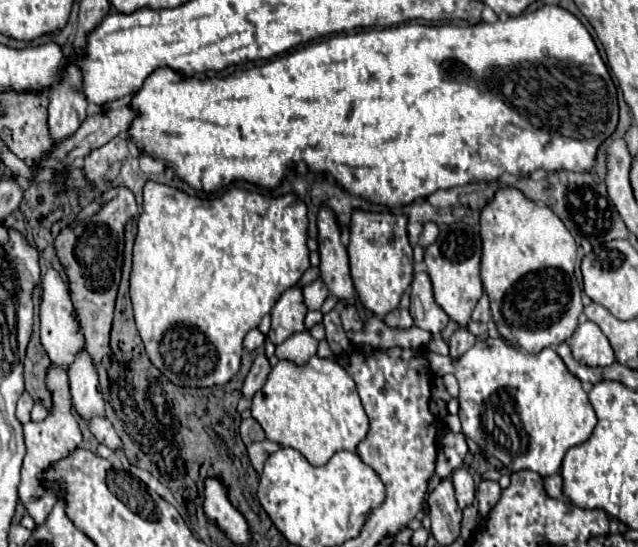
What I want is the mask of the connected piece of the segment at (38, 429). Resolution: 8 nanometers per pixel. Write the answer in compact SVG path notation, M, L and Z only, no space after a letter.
M51 363L47 369L47 377L45 377L45 385L51 391L51 413L47 415L45 421L41 423L25 423L23 431L25 431L25 445L27 445L27 455L23 459L23 467L21 467L21 485L19 485L19 499L25 505L27 513L35 519L37 525L41 525L47 517L47 513L51 511L51 507L57 501L57 493L59 493L59 485L47 483L43 473L53 467L55 463L59 463L61 459L69 457L79 443L83 441L77 417L73 413L73 401L69 395L69 377L67 371L57 365Z

